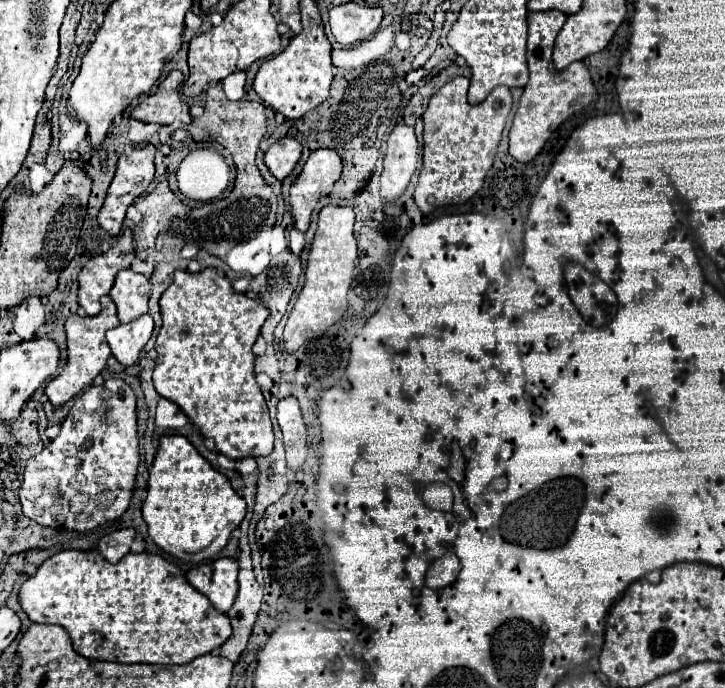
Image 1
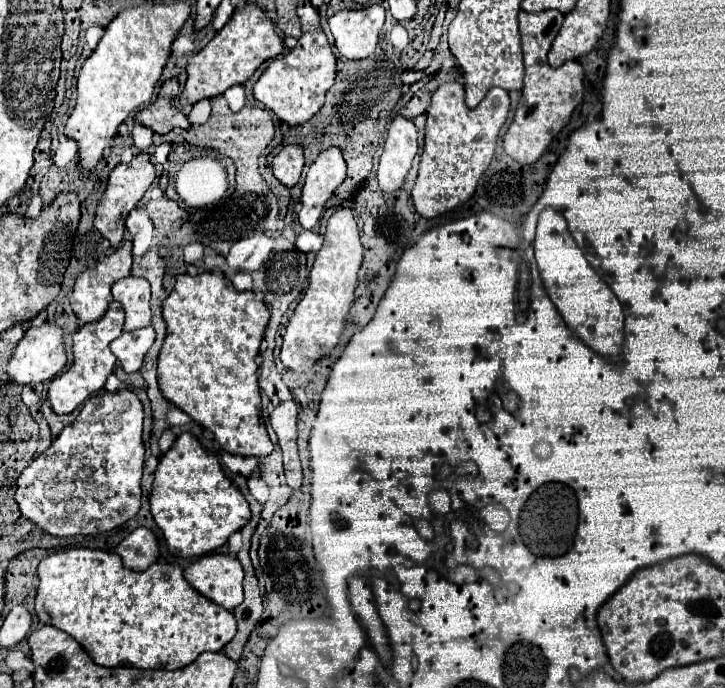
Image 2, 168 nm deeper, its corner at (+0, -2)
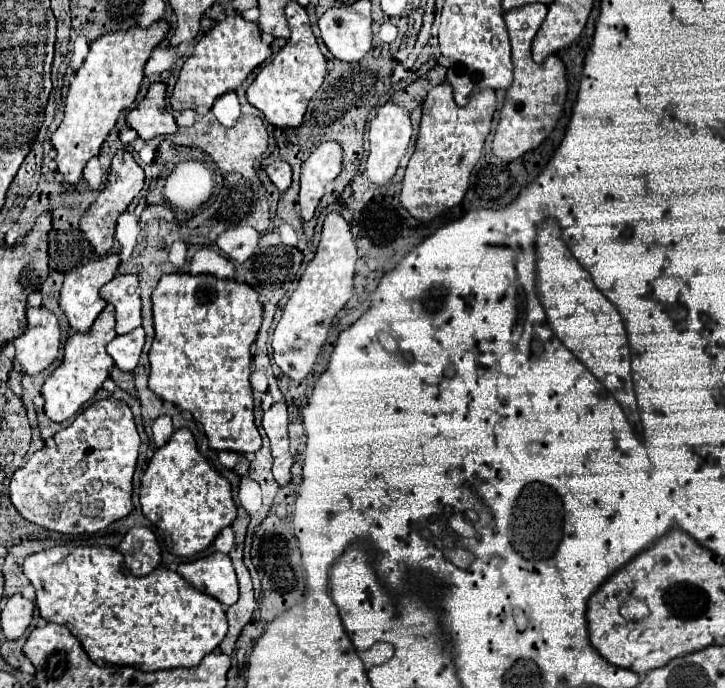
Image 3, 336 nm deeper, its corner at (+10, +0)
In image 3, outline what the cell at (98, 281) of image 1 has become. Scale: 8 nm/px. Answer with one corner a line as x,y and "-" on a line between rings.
110,253
102,259
96,259
88,265
82,265
78,269
72,269
62,285
62,293
60,293
60,309
64,311
64,315
70,321
70,327
74,331
88,331
94,323
94,319
100,315
100,311
106,307
106,301
98,295
98,291
112,281
112,277
116,275
116,269
120,265
120,255
118,253

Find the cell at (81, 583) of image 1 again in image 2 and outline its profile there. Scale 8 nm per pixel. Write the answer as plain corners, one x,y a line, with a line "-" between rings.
66,549
66,551
58,551
52,553
48,557
44,557
38,565
38,577
40,577
40,585
38,585
38,593
36,593
36,615
44,625
52,625
58,627
62,631
66,631
68,635
72,635
86,651
88,655
94,659
96,665
102,665
106,668
120,667
121,665
132,665
138,669
159,669
176,671
182,669
186,665
190,665
192,661
196,661
196,657
200,653
206,651
222,651
224,645
228,641
232,641
232,637
236,635
236,619
230,611
226,611
224,607
212,603
210,599
206,599
204,595
200,595
182,575
182,569
178,565
160,565
154,563
150,565
146,571
138,573
138,571
128,571
122,565
122,559
116,553
108,553
108,551
100,551
100,549

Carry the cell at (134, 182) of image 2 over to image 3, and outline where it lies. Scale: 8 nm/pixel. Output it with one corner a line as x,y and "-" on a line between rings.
124,149
116,151
104,189
98,193
96,201
88,207
88,211
80,219
80,229
84,231
86,239
94,245
94,251
98,255
106,255
112,249
116,219
120,213
126,211
126,207
132,203
132,199
142,191
142,185
144,185
144,169
134,161
134,157
128,151
124,151

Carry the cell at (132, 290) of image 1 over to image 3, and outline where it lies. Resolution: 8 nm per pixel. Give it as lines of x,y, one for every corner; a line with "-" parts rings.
116,275
110,283
100,289
100,295
106,303
112,303
116,309
116,333
124,335
140,327
140,291
136,275

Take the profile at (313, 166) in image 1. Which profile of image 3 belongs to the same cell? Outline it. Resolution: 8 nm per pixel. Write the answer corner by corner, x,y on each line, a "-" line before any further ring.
334,141
318,145
312,155
302,163
300,177
300,215
304,221
314,217
316,205
324,195
324,189
330,181
334,181
342,167
342,147

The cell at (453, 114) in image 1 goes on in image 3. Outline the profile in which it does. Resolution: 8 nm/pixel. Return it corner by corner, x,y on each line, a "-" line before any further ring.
440,83
432,87
422,103
422,123
416,149
408,161
400,201
404,209
418,221
430,221
444,209
458,205
468,189
468,179
482,155
484,141
496,111
494,89
484,89
470,97
468,105
458,107
452,99
452,87

